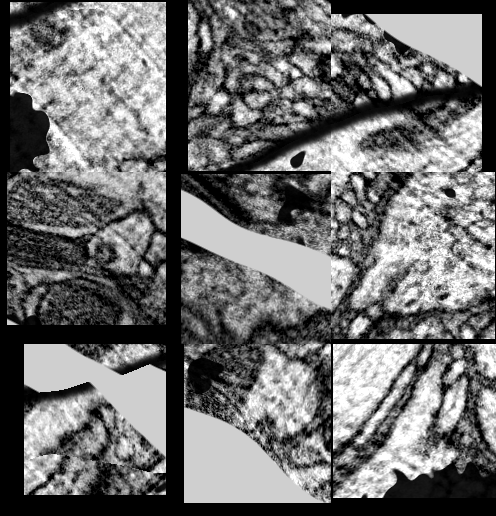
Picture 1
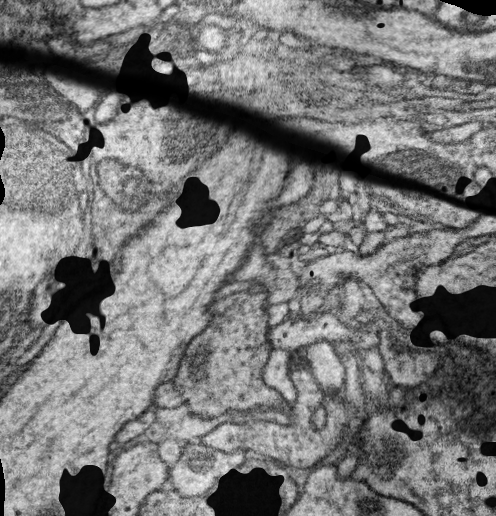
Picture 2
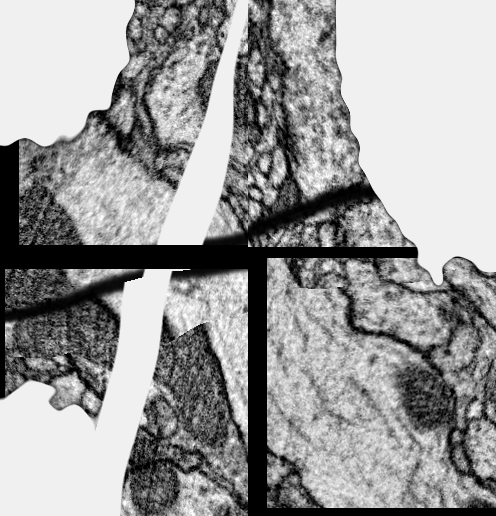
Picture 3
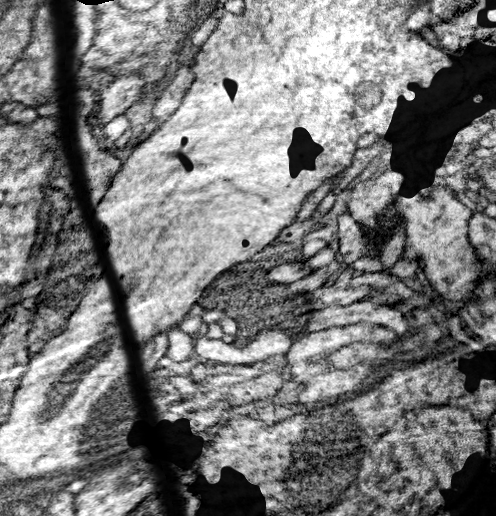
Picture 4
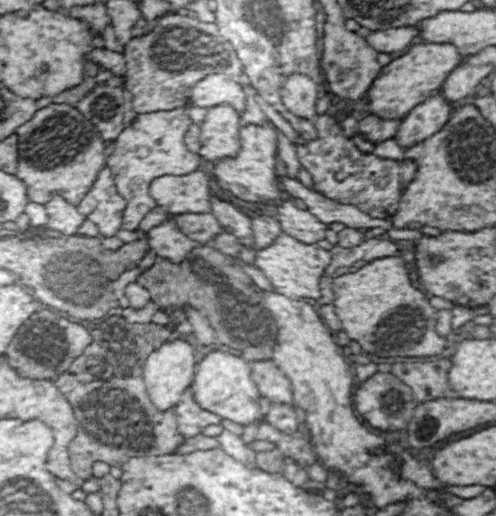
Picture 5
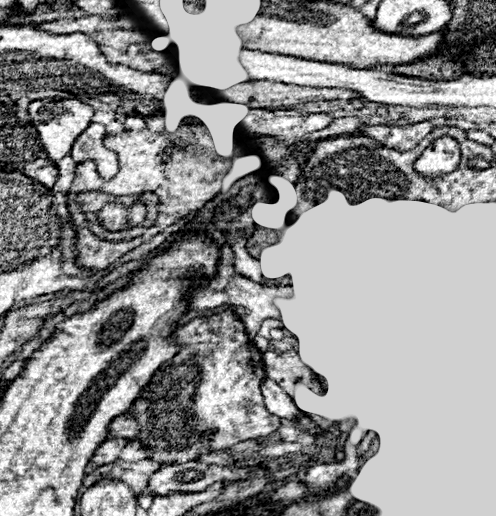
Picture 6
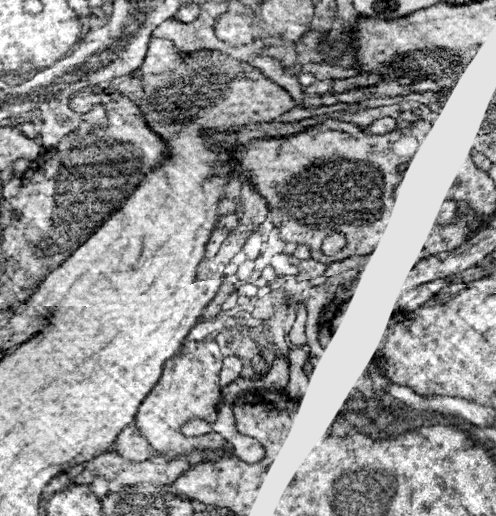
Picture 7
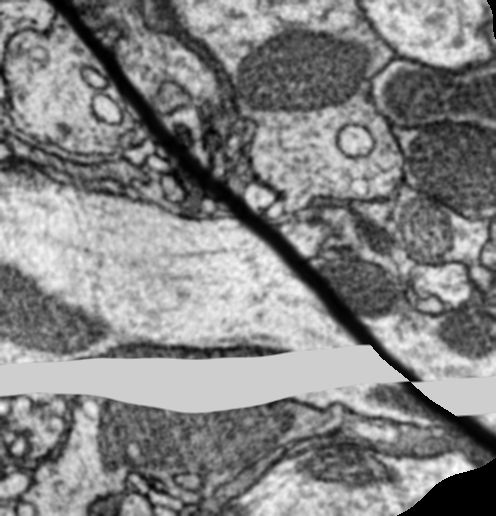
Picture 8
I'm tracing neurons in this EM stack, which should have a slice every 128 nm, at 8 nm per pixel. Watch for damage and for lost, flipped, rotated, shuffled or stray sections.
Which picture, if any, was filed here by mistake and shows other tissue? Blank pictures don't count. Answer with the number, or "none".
5

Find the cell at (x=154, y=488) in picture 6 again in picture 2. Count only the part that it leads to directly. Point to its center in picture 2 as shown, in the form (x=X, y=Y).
(x=302, y=446)

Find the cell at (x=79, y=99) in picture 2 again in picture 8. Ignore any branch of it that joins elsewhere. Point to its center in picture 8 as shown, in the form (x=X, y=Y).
(x=136, y=514)

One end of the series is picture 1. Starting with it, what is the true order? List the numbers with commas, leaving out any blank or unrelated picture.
1, 4, 8, 3, 7, 2, 6

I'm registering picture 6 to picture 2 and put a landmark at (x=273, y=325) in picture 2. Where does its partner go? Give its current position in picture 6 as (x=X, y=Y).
(x=260, y=351)

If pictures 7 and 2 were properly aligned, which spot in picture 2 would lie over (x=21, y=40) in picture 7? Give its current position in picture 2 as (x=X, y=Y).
(x=83, y=34)

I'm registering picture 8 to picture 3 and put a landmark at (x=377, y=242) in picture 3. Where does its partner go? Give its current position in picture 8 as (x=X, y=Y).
(x=301, y=145)

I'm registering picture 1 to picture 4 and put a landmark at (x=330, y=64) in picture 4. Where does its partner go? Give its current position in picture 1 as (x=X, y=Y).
(x=60, y=77)

